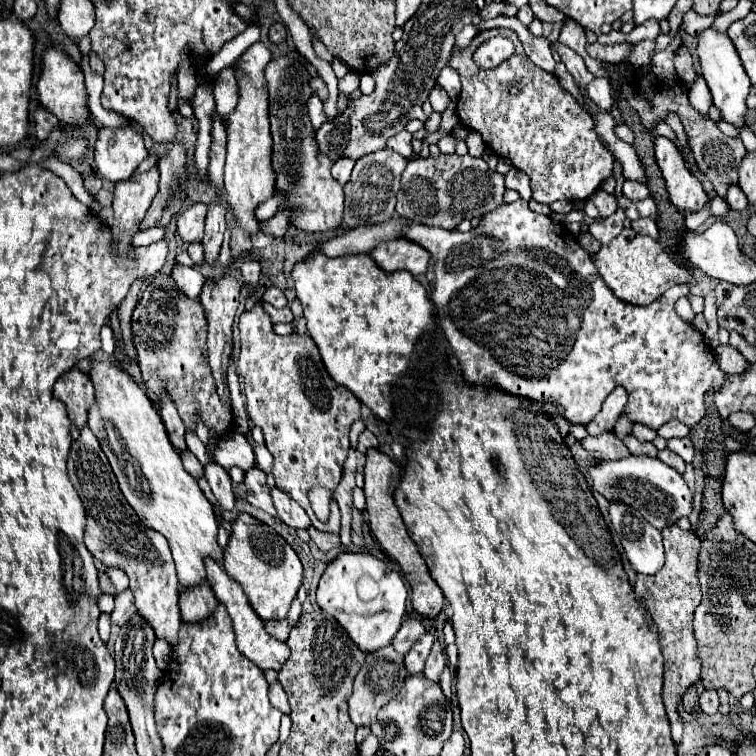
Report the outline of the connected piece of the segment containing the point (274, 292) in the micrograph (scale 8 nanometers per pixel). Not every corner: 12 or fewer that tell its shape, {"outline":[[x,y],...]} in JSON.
{"outline":[[268,287],[262,301],[274,307],[288,303],[286,295],[278,287]]}

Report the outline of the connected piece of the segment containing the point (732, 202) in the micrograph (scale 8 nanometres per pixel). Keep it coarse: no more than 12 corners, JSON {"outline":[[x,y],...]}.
{"outline":[[732,185],[726,203],[734,211],[748,207],[746,195],[738,185]]}

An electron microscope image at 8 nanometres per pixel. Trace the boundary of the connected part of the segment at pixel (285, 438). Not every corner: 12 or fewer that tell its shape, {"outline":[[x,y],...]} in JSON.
{"outline":[[240,315],[246,411],[276,485],[320,531],[360,401],[332,381],[310,335]]}

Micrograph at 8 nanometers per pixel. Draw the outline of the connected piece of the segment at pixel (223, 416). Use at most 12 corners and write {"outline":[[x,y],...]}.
{"outline":[[158,275],[132,315],[150,393],[226,435],[204,307]]}

